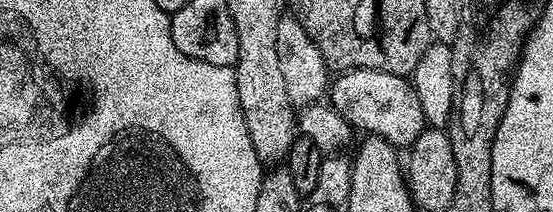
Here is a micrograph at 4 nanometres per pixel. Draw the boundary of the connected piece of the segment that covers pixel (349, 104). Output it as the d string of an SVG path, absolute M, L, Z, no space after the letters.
M347 69L329 82L328 101L344 120L355 130L366 128L367 134L391 141L395 147L410 147L427 128L424 107L420 107L420 95L405 77L397 77L375 69Z

